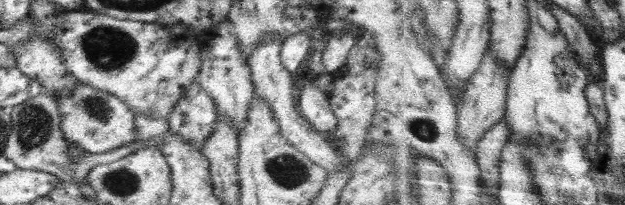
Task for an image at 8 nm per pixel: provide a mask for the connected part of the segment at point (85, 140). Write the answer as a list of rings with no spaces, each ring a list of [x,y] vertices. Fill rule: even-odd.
[[[78,81],[71,91],[54,93],[61,117],[61,130],[66,139],[89,153],[107,153],[135,143],[135,114],[124,101],[112,93],[95,89]]]

